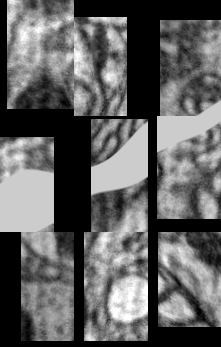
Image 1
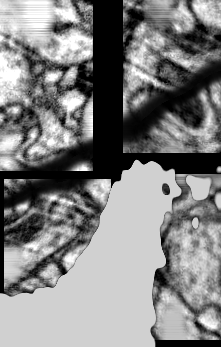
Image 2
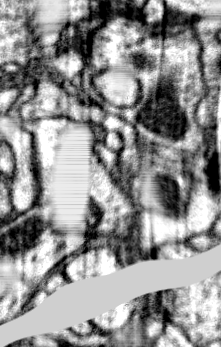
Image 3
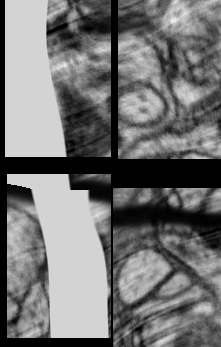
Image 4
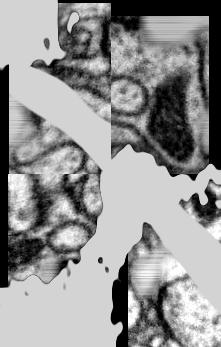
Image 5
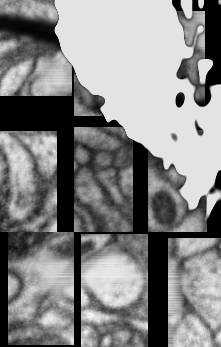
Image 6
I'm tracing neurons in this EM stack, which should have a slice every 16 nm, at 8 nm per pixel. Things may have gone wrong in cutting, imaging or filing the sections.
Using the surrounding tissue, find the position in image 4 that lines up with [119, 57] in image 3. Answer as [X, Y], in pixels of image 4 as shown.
[135, 72]

